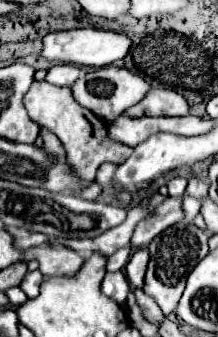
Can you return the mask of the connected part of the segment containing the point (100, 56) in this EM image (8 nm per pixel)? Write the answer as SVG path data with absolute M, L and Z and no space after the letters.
M81 28L81 30L67 30L67 32L51 32L43 38L43 58L55 60L55 62L67 62L77 66L109 66L129 54L131 38L127 34L107 32L99 28Z

